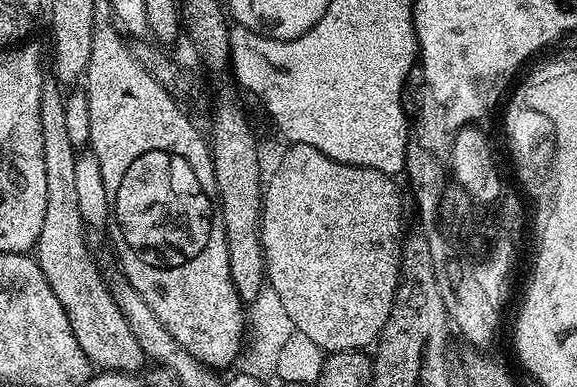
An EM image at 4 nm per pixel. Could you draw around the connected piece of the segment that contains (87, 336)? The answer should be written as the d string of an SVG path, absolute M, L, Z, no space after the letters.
M54 77L44 78L39 112L45 157L45 217L41 221L41 233L33 248L33 257L39 262L41 273L45 273L49 289L57 293L57 301L61 301L61 309L65 309L65 317L69 317L77 345L81 345L92 364L107 371L138 371L144 366L144 353L111 296L112 288L103 284L103 275L87 248L89 231L82 221L74 172L77 148L67 135L66 104L65 91L59 82Z

